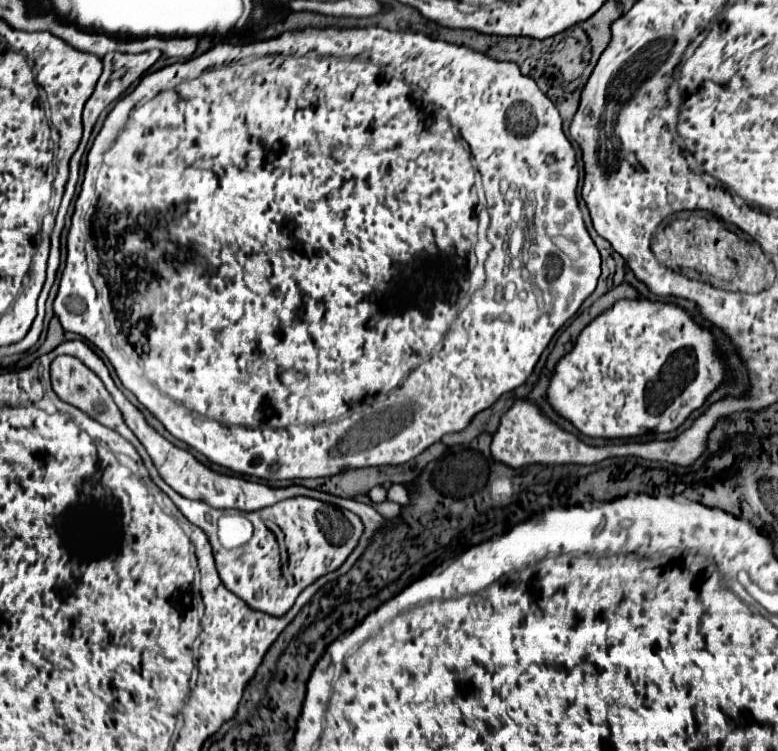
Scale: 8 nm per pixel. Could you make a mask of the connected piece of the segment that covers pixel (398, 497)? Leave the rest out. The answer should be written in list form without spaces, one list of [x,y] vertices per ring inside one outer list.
[[[393,484],[388,490],[387,500],[396,502],[401,506],[408,505],[410,502],[410,496],[405,485]]]

